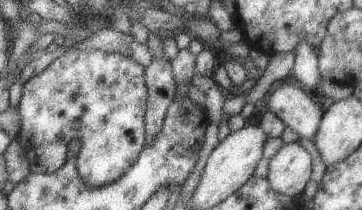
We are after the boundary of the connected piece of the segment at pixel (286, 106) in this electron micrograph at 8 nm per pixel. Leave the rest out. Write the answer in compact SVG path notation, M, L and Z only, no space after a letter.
M279 82L269 92L268 109L275 113L299 137L313 140L320 127L324 112L316 103L313 93L294 85Z

